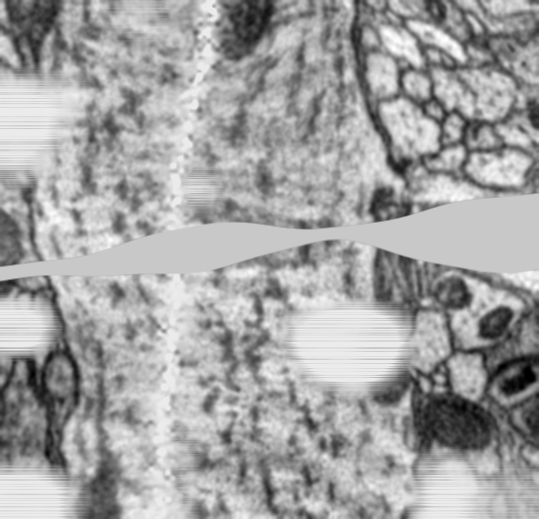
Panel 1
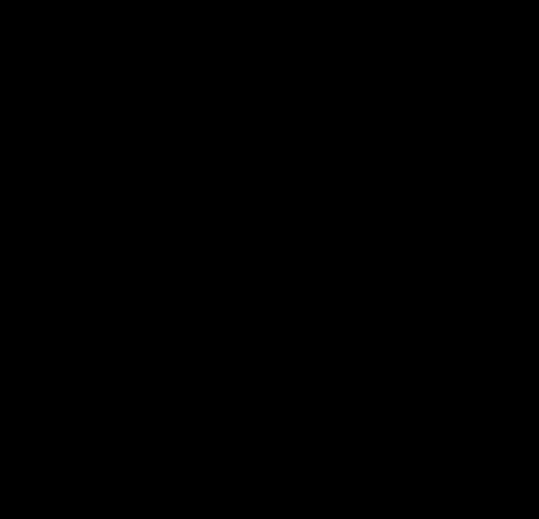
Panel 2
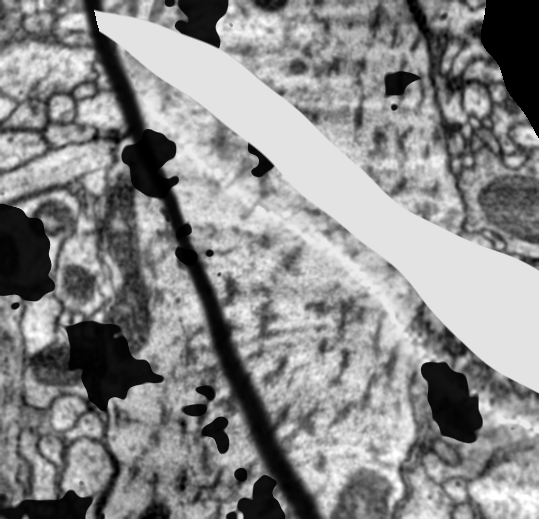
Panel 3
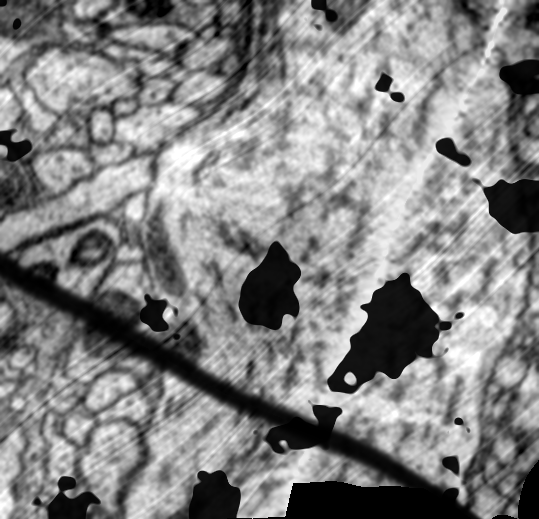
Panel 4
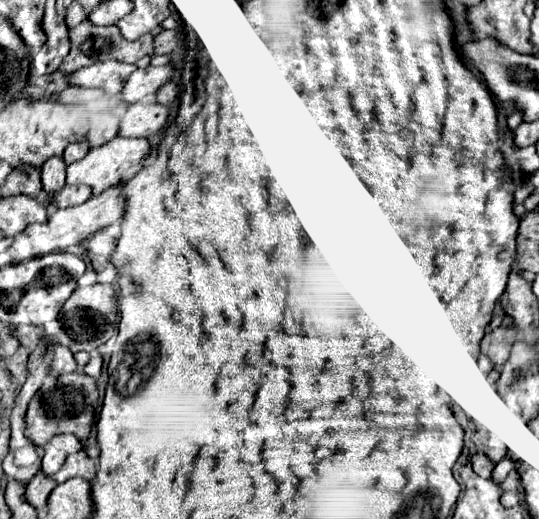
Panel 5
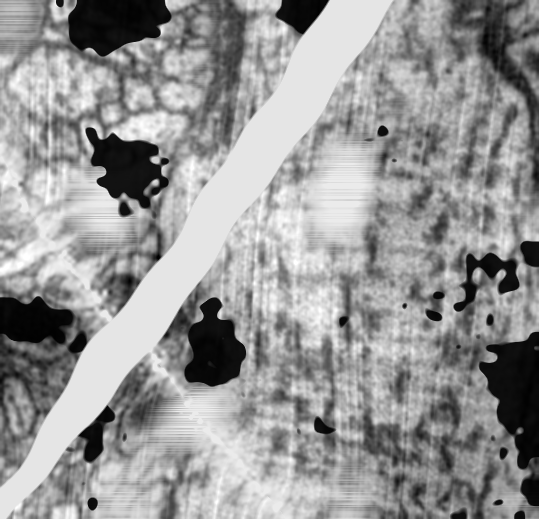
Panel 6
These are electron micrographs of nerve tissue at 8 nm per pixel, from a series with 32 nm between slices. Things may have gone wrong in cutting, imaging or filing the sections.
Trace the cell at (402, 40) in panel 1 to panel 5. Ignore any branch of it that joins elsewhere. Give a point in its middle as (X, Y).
(149, 81)

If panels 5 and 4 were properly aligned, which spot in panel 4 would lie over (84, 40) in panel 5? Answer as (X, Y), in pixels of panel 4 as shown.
(136, 0)

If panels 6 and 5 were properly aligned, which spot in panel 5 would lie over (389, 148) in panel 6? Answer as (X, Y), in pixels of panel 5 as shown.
(373, 121)

